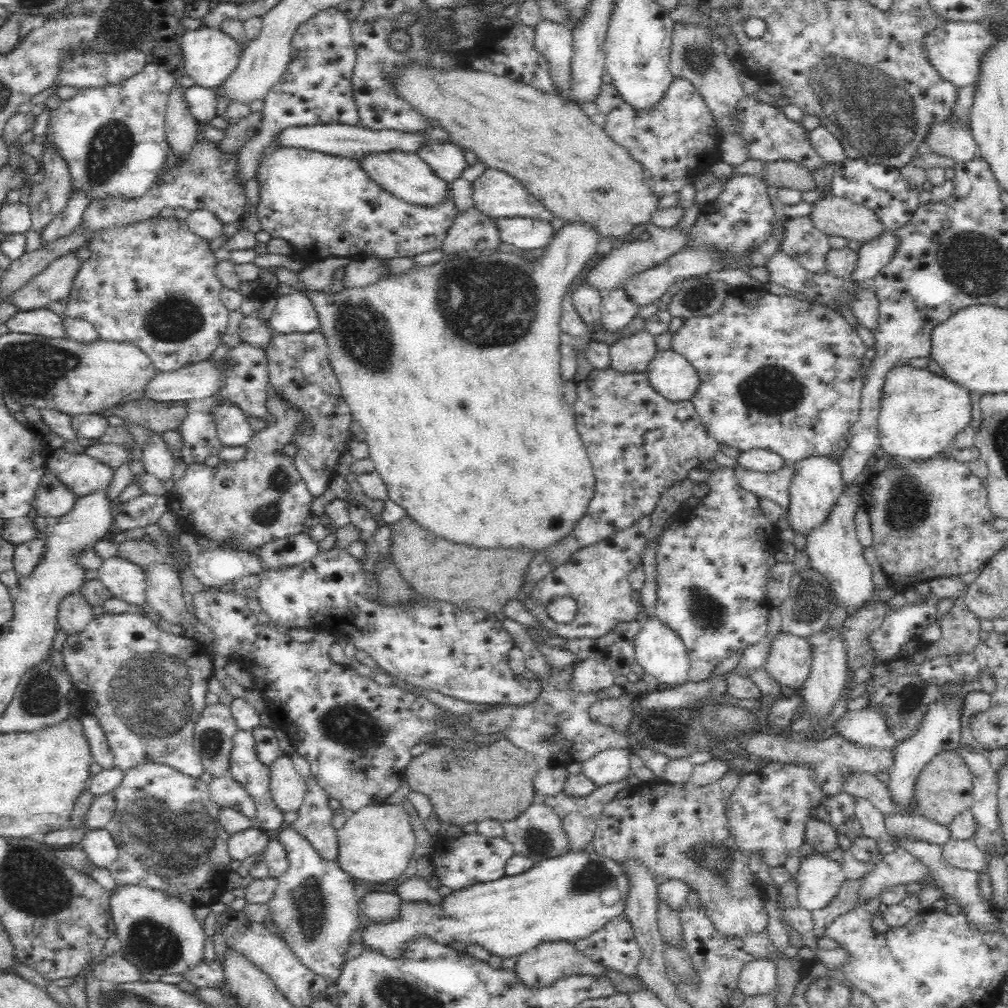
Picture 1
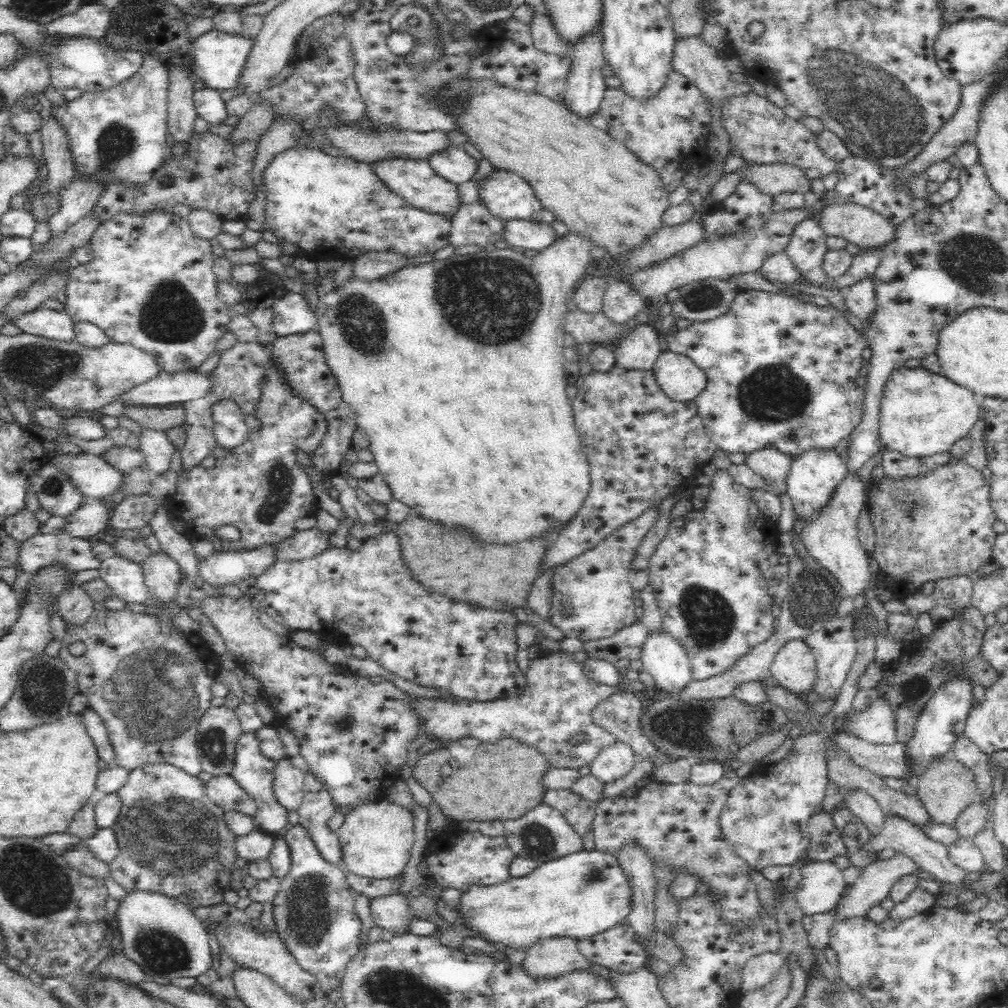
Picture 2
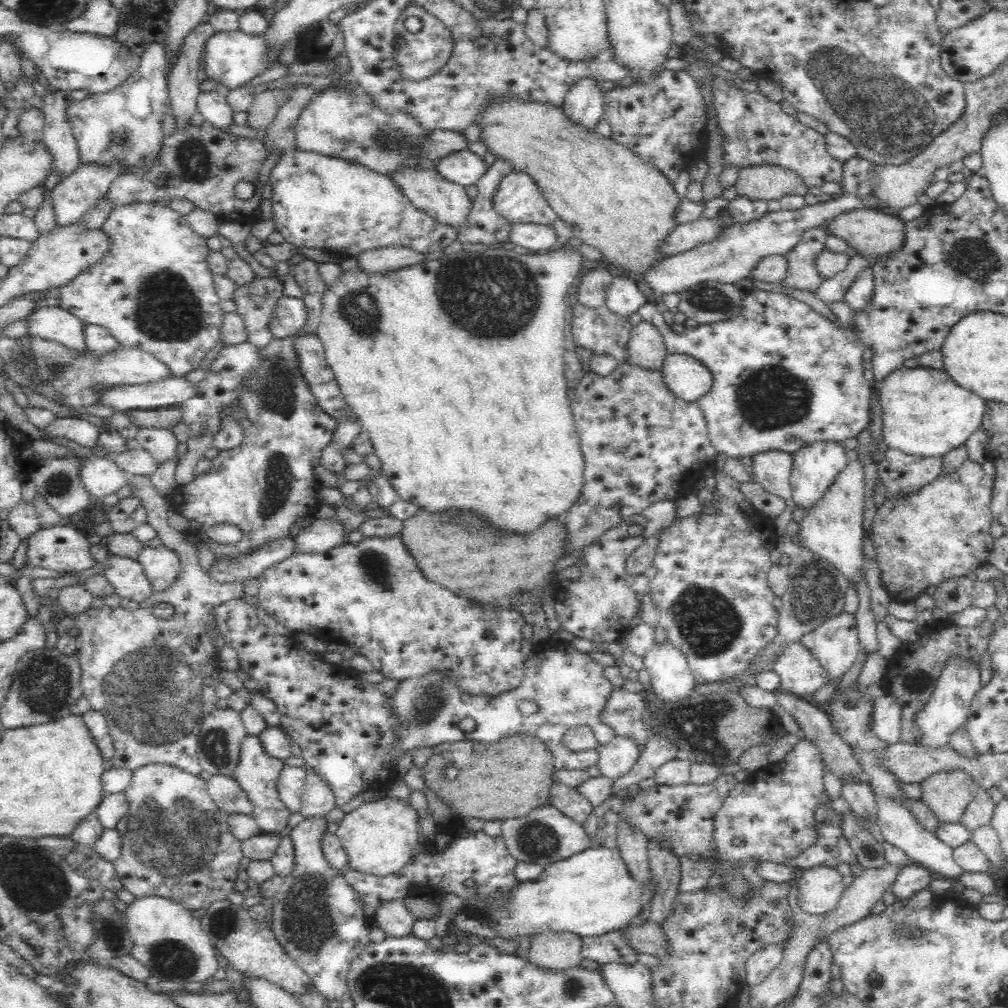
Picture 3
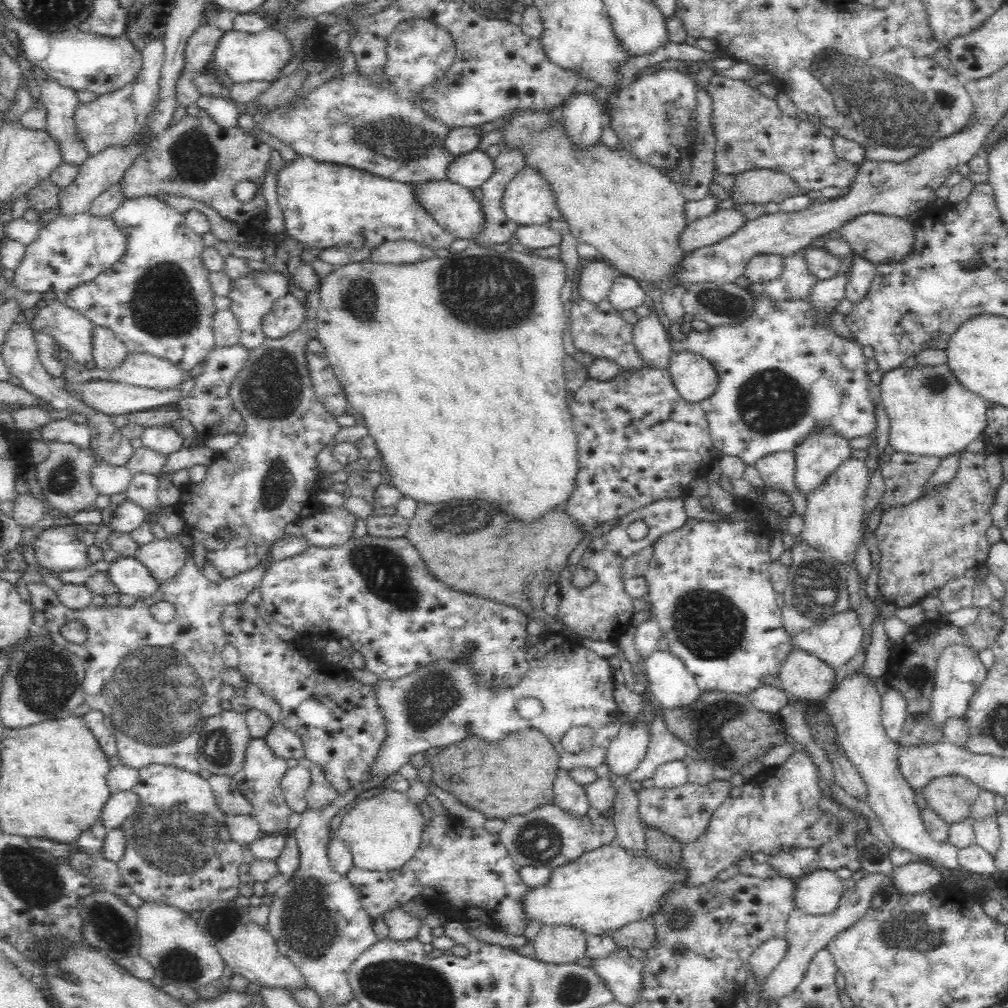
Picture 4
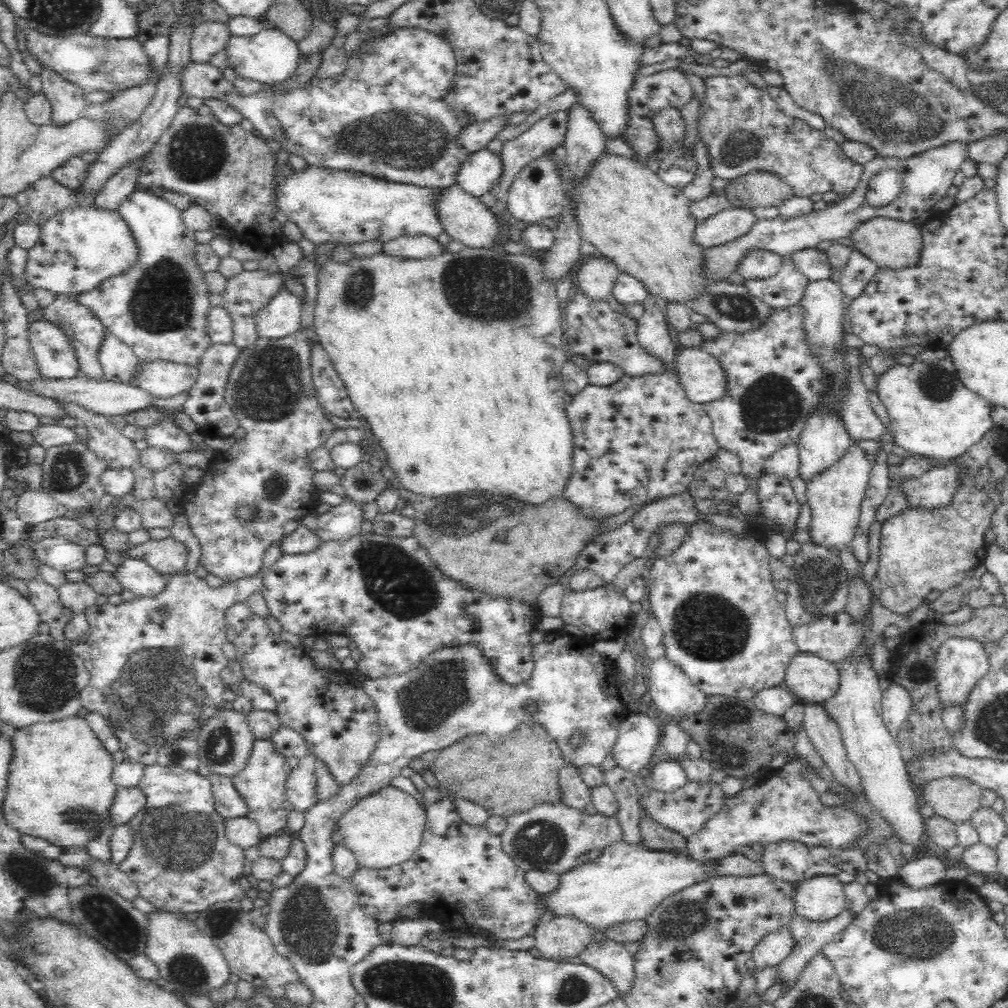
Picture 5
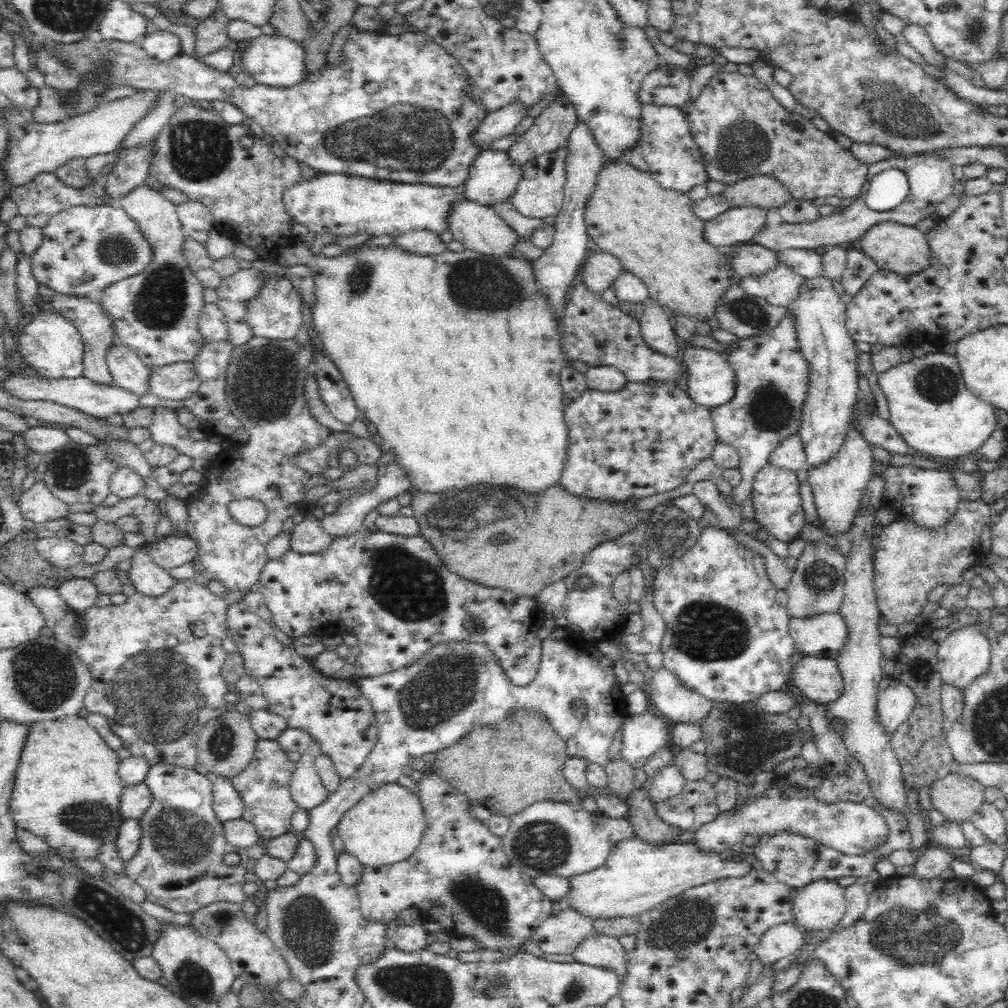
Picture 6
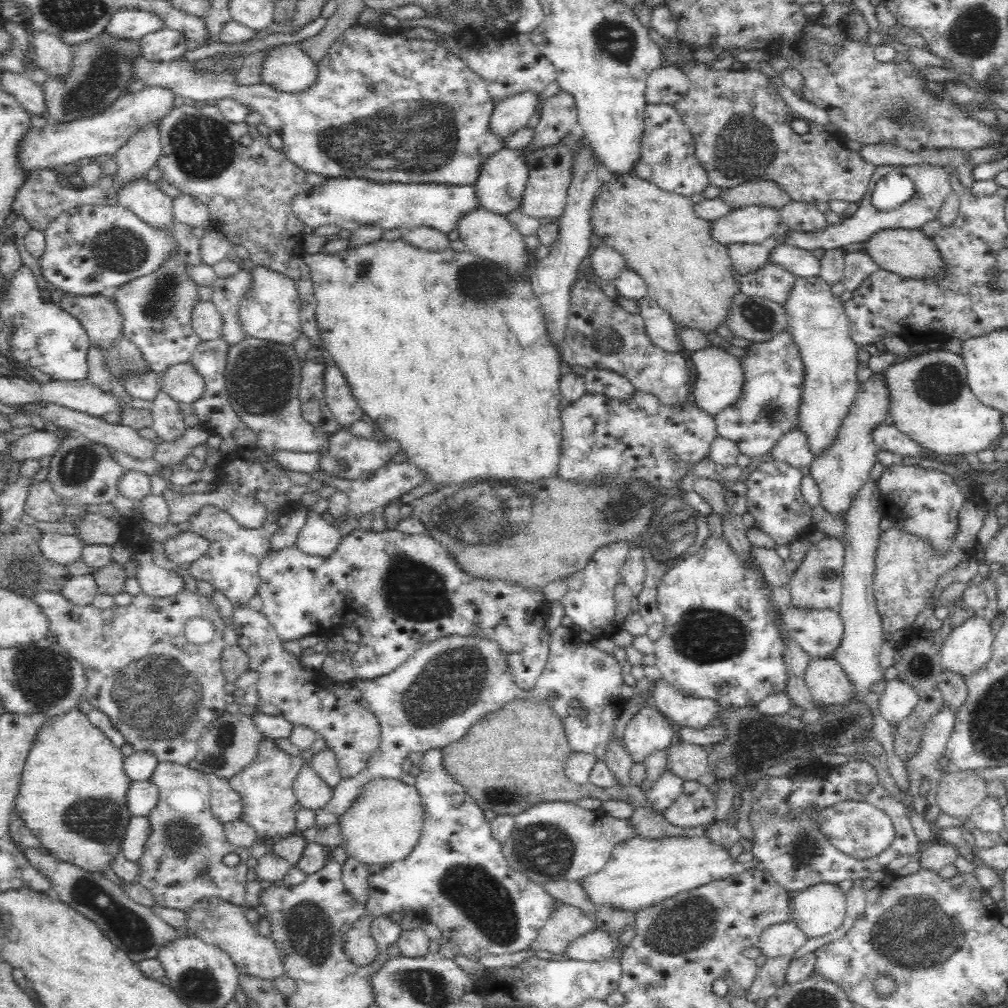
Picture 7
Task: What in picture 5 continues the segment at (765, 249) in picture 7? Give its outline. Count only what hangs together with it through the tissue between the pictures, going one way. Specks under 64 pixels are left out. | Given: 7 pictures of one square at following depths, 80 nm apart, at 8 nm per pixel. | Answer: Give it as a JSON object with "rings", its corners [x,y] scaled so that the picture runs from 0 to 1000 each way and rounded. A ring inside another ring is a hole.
{"rings":[[[744,247],[733,258],[730,271],[740,277],[760,276],[772,270],[775,259],[776,254],[764,248]]]}

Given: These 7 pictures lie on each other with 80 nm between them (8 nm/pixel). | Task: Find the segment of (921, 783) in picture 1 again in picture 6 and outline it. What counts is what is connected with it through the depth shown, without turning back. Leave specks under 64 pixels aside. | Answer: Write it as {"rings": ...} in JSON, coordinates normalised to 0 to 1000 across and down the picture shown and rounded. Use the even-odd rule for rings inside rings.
{"rings":[[[944,765],[925,776],[923,790],[937,813],[952,817],[962,813],[977,796],[976,784],[977,780],[970,773]]]}

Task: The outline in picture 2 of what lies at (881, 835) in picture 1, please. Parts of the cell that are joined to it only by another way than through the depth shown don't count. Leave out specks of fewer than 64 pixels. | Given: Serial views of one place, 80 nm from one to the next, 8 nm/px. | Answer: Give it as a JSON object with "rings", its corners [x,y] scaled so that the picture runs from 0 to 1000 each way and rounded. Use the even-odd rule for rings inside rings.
{"rings":[[[841,783],[835,786],[838,800],[869,829],[876,821],[877,806],[859,783]]]}

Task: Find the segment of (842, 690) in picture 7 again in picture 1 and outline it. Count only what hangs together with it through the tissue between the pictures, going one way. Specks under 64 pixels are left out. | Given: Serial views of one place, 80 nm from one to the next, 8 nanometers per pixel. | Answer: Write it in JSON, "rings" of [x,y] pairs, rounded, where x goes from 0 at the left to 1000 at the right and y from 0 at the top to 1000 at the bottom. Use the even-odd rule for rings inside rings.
{"rings":[[[773,627],[766,641],[759,666],[781,686],[794,688],[806,661],[806,644],[801,633]]]}

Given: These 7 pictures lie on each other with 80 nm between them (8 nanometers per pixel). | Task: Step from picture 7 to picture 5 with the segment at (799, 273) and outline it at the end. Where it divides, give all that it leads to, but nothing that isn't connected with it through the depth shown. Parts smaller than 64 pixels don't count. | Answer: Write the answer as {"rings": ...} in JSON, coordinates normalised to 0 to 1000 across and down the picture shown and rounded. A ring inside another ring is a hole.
{"rings":[[[810,245],[800,246],[789,248],[780,255],[785,258],[785,262],[789,264],[789,267],[804,279],[826,276],[818,249],[814,249]]]}

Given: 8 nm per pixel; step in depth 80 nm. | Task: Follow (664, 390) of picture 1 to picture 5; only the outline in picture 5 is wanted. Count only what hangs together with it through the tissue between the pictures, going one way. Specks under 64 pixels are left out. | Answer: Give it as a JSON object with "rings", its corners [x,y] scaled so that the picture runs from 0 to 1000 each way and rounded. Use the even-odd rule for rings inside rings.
{"rings":[[[697,345],[673,346],[670,370],[682,395],[695,402],[716,398],[723,387],[723,377],[715,357]]]}

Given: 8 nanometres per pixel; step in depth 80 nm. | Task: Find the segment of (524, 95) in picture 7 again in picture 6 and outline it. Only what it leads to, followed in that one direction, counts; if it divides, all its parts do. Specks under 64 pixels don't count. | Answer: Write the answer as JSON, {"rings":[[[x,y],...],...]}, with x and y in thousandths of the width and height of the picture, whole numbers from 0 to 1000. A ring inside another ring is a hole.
{"rings":[[[508,100],[486,110],[481,121],[470,133],[470,140],[474,141],[474,144],[480,142],[485,146],[494,137],[512,131],[514,123],[524,115],[524,108],[520,100]]]}

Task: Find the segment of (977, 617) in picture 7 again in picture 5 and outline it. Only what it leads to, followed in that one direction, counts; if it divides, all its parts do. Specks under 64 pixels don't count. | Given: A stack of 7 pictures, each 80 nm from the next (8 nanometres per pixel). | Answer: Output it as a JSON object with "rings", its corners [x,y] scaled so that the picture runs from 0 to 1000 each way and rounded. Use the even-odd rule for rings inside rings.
{"rings":[[[942,632],[939,633],[929,648],[929,674],[933,684],[934,702],[938,697],[950,697],[955,700],[959,688],[966,678],[969,678],[981,664],[981,653],[976,638],[966,632]]]}

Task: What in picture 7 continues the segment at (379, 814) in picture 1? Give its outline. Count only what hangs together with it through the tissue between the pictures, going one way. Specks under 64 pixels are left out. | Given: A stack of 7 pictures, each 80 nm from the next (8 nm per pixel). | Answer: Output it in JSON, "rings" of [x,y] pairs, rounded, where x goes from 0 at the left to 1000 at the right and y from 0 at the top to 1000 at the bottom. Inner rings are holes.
{"rings":[[[368,772],[356,784],[351,796],[336,812],[337,826],[343,835],[345,849],[353,850],[361,858],[381,858],[401,853],[413,839],[421,820],[421,800],[413,780],[407,780],[396,772]]]}

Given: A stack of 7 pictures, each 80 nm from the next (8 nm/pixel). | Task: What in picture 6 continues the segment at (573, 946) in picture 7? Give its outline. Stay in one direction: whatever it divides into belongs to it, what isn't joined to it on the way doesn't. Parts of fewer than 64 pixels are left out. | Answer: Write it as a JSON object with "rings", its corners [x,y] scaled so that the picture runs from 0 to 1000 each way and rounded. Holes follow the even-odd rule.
{"rings":[[[593,927],[583,929],[575,935],[569,944],[566,945],[569,952],[573,954],[600,958],[613,963],[613,970],[618,969],[618,952],[620,941],[616,938],[611,930]]]}

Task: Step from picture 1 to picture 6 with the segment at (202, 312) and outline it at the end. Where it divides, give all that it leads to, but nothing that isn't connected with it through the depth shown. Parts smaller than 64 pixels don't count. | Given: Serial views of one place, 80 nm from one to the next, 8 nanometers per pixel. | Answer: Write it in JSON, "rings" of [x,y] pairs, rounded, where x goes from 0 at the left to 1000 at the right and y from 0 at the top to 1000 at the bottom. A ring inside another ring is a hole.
{"rings":[[[141,182],[117,196],[116,203],[137,220],[139,227],[152,240],[153,259],[140,272],[101,289],[99,300],[113,317],[115,332],[150,368],[175,359],[192,359],[203,340],[194,321],[198,305],[203,301],[202,285],[182,257],[180,236],[183,229],[175,212],[175,202],[163,196],[159,189]]]}

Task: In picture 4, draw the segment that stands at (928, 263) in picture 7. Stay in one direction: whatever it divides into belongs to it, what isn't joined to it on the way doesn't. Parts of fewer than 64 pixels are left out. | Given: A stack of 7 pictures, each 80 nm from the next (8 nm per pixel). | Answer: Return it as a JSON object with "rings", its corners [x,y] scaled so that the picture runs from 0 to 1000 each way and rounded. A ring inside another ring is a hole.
{"rings":[[[871,211],[857,212],[855,215],[847,216],[847,219],[841,220],[832,232],[845,245],[847,251],[868,263],[897,260],[905,252],[909,242],[906,219]]]}

